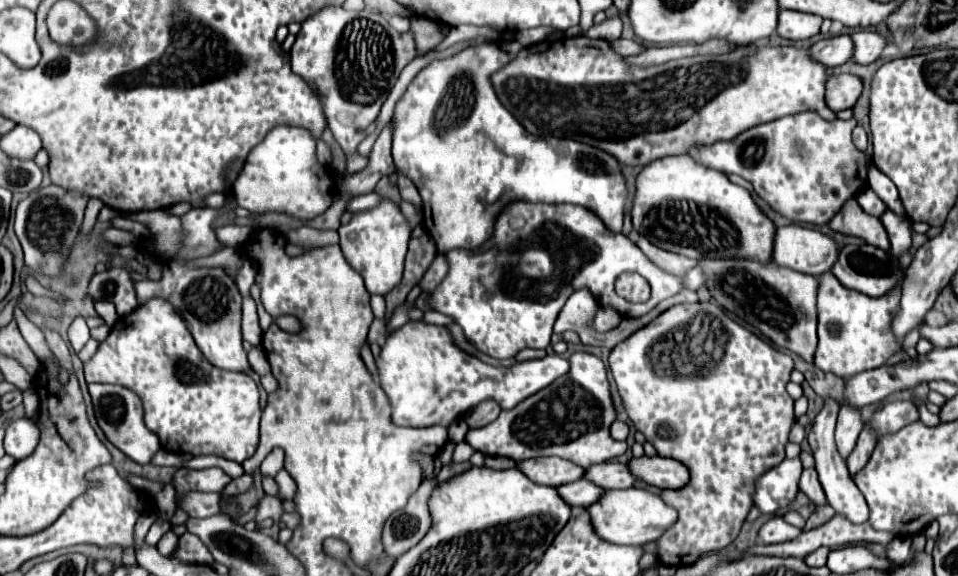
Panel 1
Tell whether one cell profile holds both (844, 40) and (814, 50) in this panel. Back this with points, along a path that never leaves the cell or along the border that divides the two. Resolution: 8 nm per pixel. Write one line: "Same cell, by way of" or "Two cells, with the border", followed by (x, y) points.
Same cell, by way of (830, 59), (815, 53)

